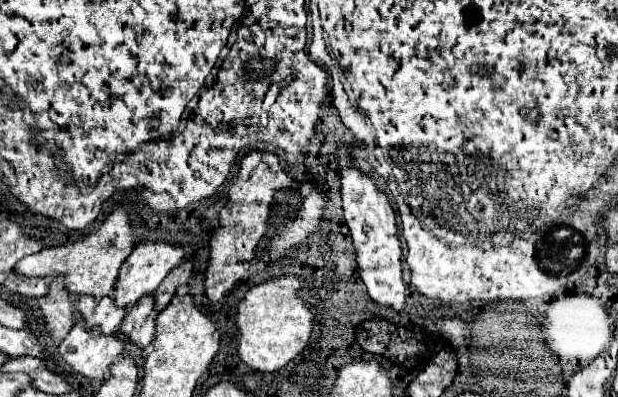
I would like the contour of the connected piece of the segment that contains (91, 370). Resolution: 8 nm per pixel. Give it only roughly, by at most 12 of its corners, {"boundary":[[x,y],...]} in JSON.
{"boundary":[[81,319],[59,345],[77,375],[103,381],[125,341],[85,331]]}

